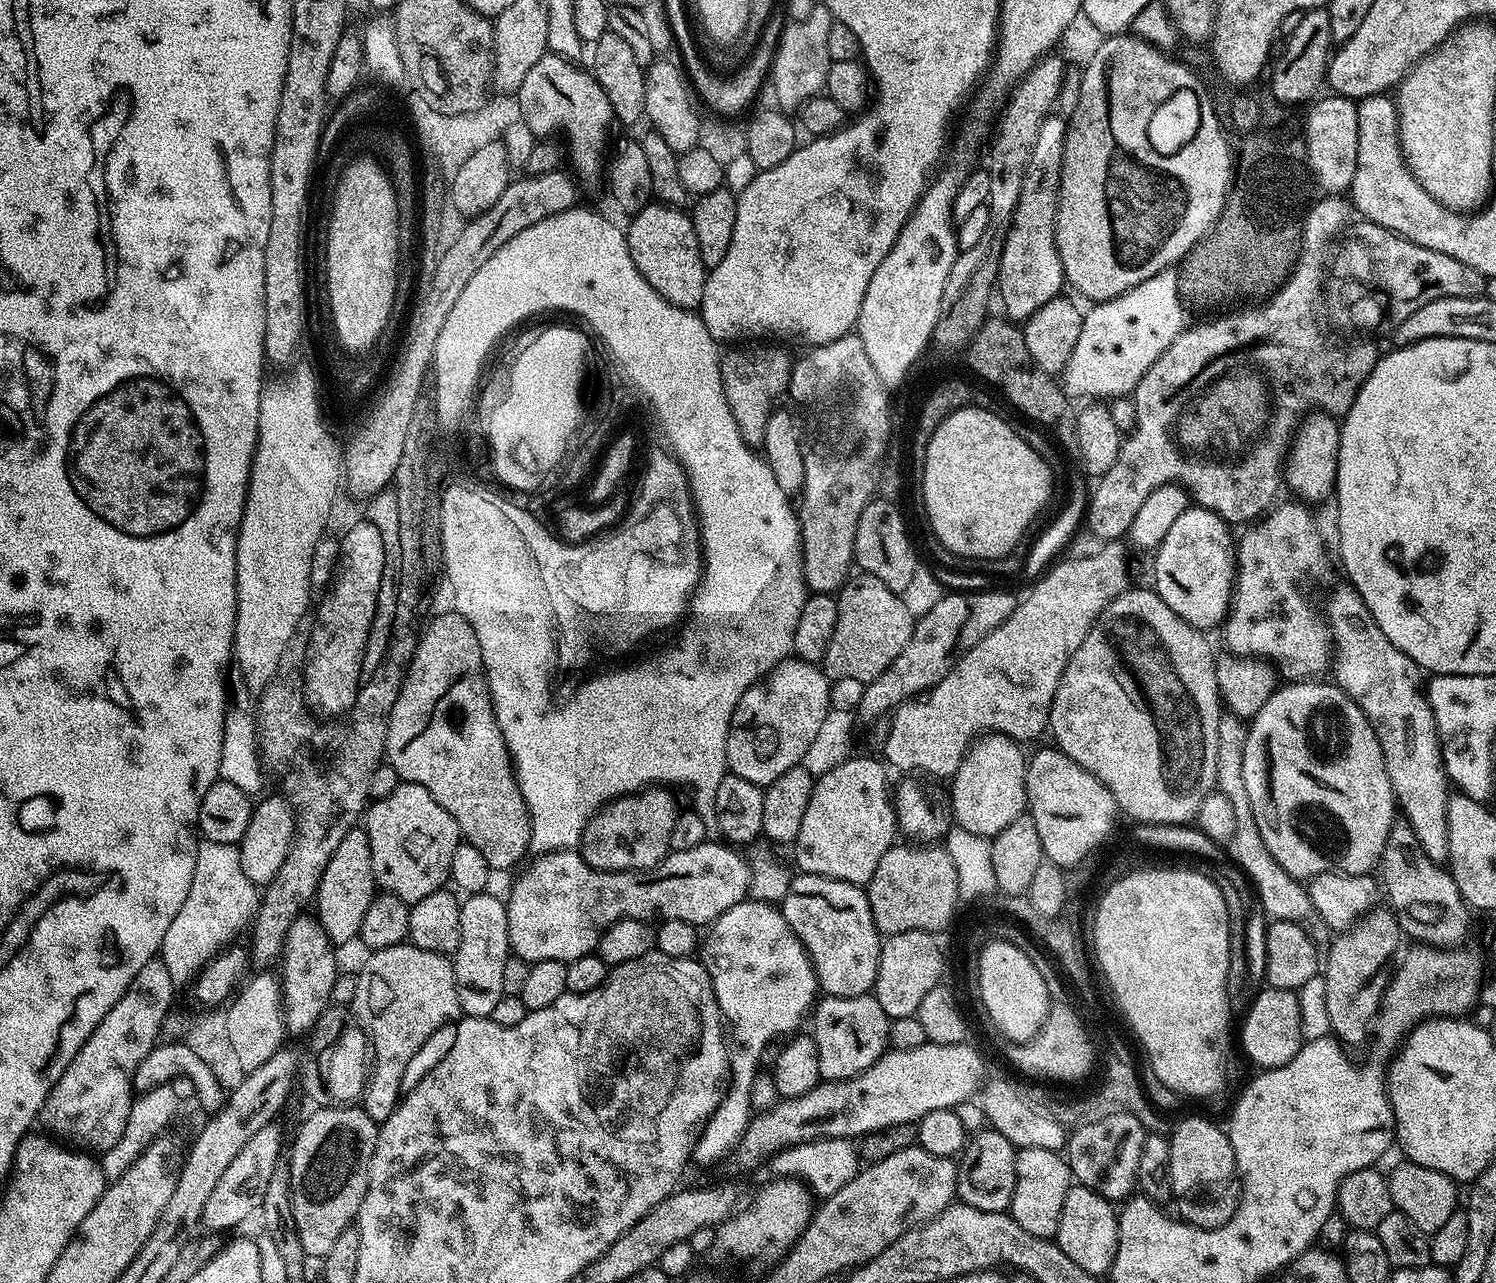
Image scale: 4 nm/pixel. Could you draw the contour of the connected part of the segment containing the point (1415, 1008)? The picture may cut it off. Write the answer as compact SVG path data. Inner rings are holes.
M1412 946L1408 953L1404 956L1404 961L1400 964L1400 969L1395 973L1391 973L1388 986L1384 989L1384 996L1380 1000L1380 1010L1376 1013L1376 1019L1374 1021L1374 1040L1376 1036L1376 1052L1381 1056L1385 1062L1393 1059L1394 1053L1401 1047L1402 1041L1407 1037L1408 1033L1420 1023L1421 1020L1430 1020L1433 1018L1460 1018L1476 1004L1476 999L1480 996L1480 960L1472 952L1454 952L1458 950L1445 950L1440 946Z

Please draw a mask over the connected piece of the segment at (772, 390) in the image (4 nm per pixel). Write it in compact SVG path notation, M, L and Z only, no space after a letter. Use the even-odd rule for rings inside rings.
M756 344L753 348L736 346L733 352L725 351L720 358L720 377L730 406L730 414L738 424L738 430L746 444L760 446L764 443L766 422L777 407L776 399L788 391L792 377L793 357L788 357L780 348L772 344Z

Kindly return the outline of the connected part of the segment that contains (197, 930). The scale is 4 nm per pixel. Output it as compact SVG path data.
M206 839L197 843L190 894L186 894L182 910L174 914L174 922L170 922L170 930L166 930L158 953L177 990L184 990L188 983L191 985L204 968L235 941L232 939L251 925L260 898L257 885L252 884L242 871L237 845Z

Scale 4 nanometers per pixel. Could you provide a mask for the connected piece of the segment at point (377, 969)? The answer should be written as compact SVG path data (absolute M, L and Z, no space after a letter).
M410 942L378 948L358 972L357 993L350 1005L370 1041L370 1071L362 1093L362 1107L371 1120L390 1118L402 1099L402 1074L410 1058L439 1027L461 1019L453 961L422 950Z

